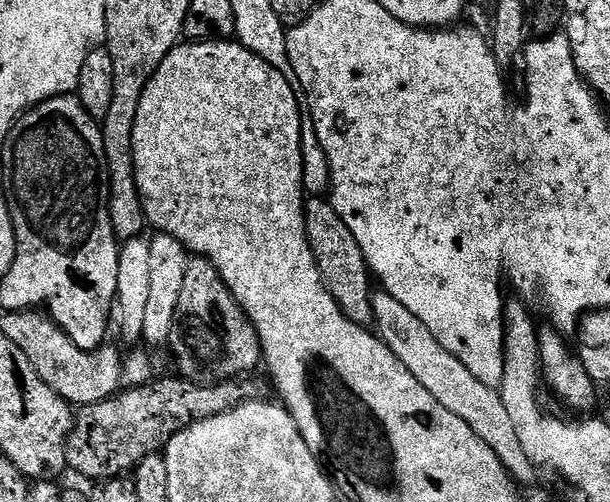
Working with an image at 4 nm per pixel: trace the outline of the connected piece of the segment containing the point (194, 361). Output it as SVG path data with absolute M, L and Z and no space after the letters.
M194 256L186 263L184 285L180 304L176 304L168 350L174 353L177 373L201 386L233 382L253 375L250 373L263 365L262 345L256 328L232 296L228 284L224 284L220 272L216 272L207 258Z

